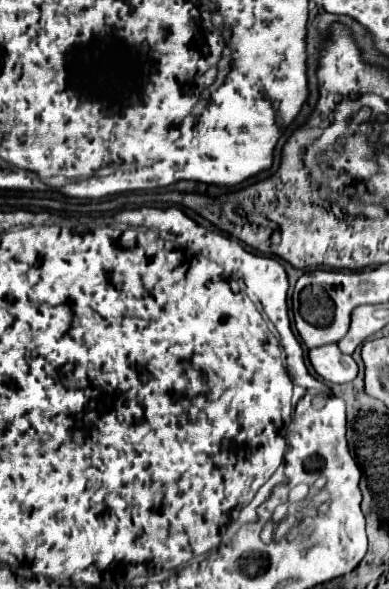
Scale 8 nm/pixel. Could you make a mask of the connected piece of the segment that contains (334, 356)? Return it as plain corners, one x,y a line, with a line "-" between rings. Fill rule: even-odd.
328,345
310,351
310,363
316,373
330,383
350,383
358,375
358,365
352,355
344,355
338,345

